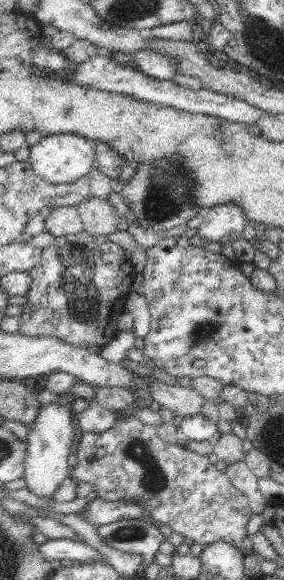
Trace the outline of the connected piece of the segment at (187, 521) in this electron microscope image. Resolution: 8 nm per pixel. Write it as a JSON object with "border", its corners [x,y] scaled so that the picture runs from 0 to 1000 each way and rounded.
{"border":[[[444,717],[401,728],[380,743],[296,745],[268,778],[268,791],[275,797],[243,822],[275,833],[317,833],[345,859],[384,866],[482,867],[521,881],[511,884],[521,902],[592,905],[609,919],[669,926],[687,936],[732,940],[761,931],[796,931],[859,952],[859,957],[894,950],[887,924],[866,924],[866,903],[887,888],[877,860],[817,836],[792,814],[732,793],[729,784],[658,774],[644,760],[609,766],[574,760],[539,728],[511,729],[475,717]]]}

